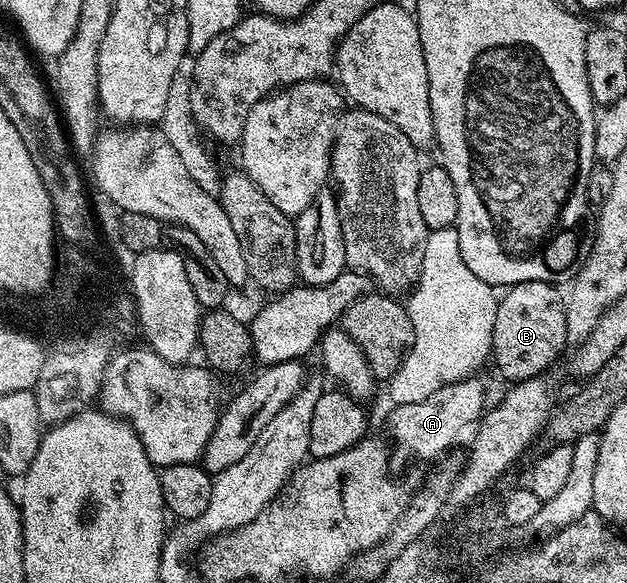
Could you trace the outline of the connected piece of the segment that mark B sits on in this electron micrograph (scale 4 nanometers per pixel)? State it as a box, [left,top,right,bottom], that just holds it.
[491,282,566,382]

